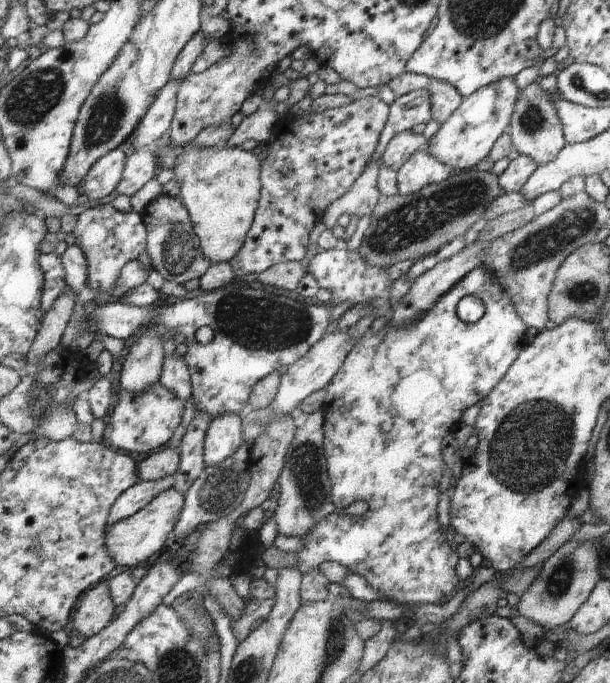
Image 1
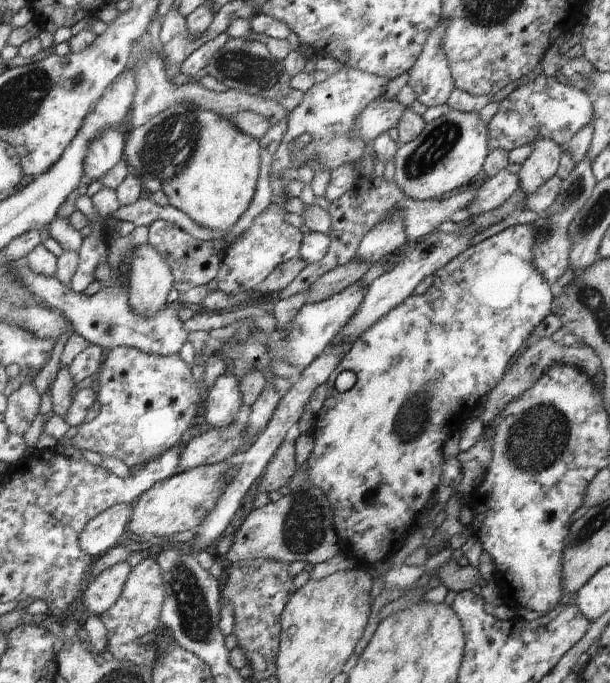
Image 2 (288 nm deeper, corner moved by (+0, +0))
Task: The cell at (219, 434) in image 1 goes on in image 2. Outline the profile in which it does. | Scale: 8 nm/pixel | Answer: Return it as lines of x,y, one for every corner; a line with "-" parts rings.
223,374
211,390
207,390
207,410
203,412
203,422
211,428
227,428
239,420
243,408
241,380
237,374

